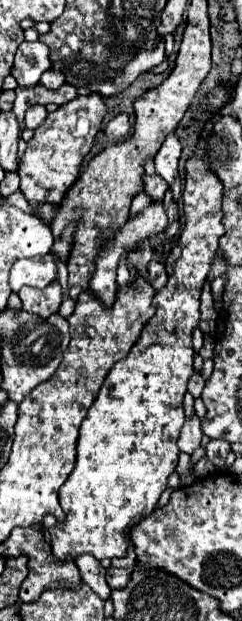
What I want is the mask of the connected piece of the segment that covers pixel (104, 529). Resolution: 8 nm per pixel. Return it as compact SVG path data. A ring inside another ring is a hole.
M199 139L193 155L187 159L185 165L185 189L183 189L183 203L185 203L185 229L171 249L165 267L169 273L169 281L163 289L159 289L152 305L156 308L153 319L143 329L141 337L129 351L129 357L115 363L109 371L103 387L93 401L87 417L81 425L79 441L77 441L77 465L71 471L69 479L59 489L59 501L65 511L65 521L57 523L55 517L45 517L43 525L51 535L51 549L57 559L77 557L83 553L91 553L97 559L113 559L123 557L127 553L129 529L139 517L145 517L157 505L161 493L167 487L167 473L173 473L177 467L177 439L183 427L183 395L187 393L187 381L193 375L193 343L191 333L197 329L201 319L201 289L211 271L211 263L219 249L219 237L225 233L223 229L223 183L211 169L207 167L207 141Z

